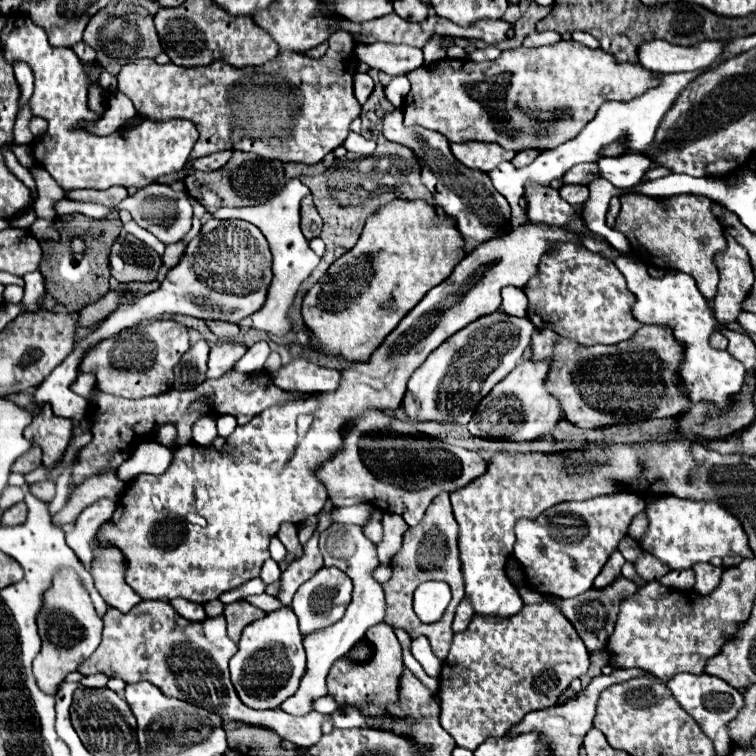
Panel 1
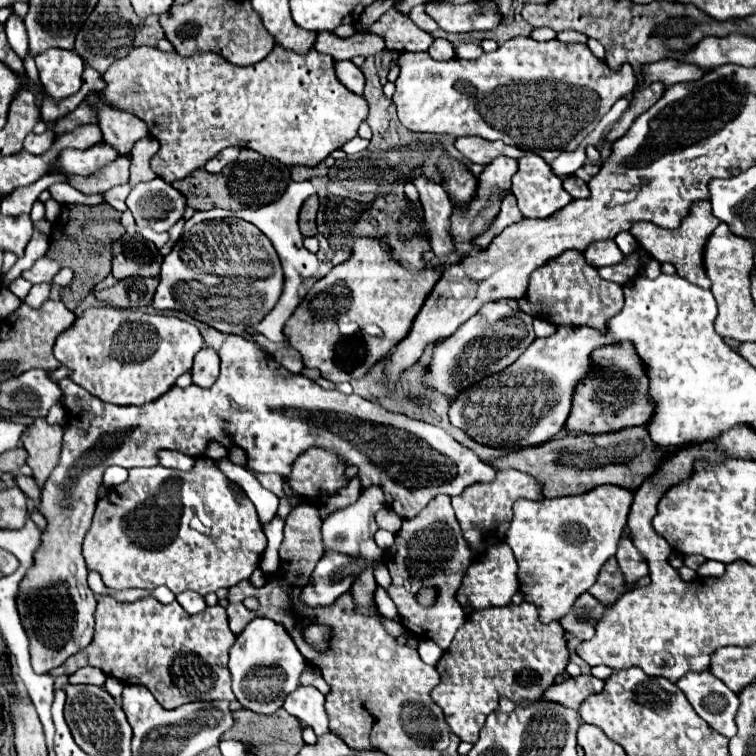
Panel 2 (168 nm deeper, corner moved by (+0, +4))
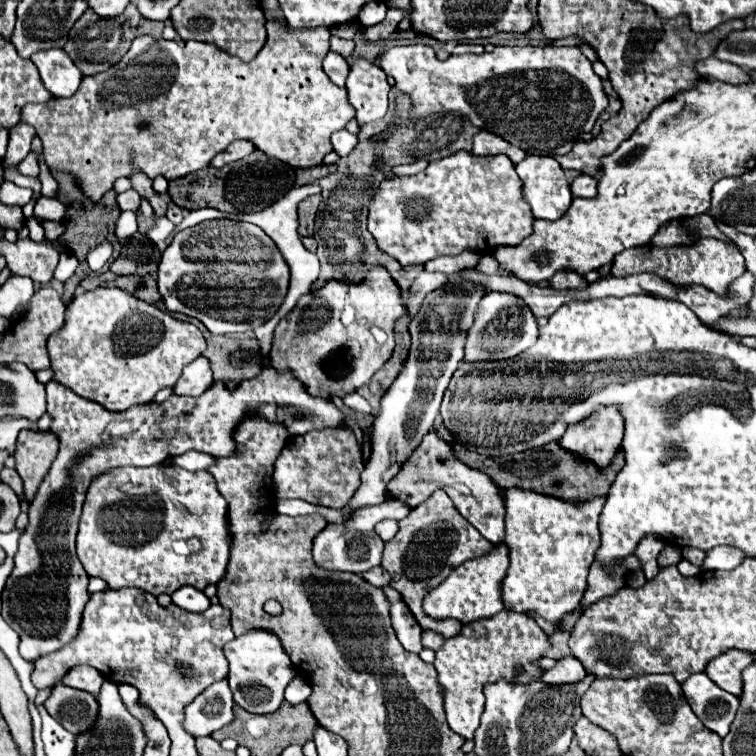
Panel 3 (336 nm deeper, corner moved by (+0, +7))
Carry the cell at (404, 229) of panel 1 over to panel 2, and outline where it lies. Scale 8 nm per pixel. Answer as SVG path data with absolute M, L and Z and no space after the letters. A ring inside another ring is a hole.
M358 238L354 252L348 262L334 266L322 280L318 280L300 306L294 310L290 320L284 326L284 334L294 350L300 352L306 368L316 368L322 378L338 384L350 382L354 378L364 378L364 374L398 344L412 326L412 320L420 312L424 300L438 282L438 270L420 270L410 272L392 260L388 248L380 240Z

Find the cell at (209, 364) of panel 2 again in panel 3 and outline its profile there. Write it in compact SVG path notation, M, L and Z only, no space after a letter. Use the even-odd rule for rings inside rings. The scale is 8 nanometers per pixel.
M200 355L200 357L194 359L190 365L184 367L182 377L180 377L178 383L174 385L174 393L176 393L176 395L196 397L196 395L204 393L204 391L212 385L212 381L214 381L214 377L212 377L210 361Z

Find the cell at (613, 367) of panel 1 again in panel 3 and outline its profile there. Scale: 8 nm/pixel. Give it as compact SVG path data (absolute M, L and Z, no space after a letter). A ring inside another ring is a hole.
M610 405L600 407L580 423L568 425L560 445L598 467L606 467L618 451L622 437L624 417L614 405Z

